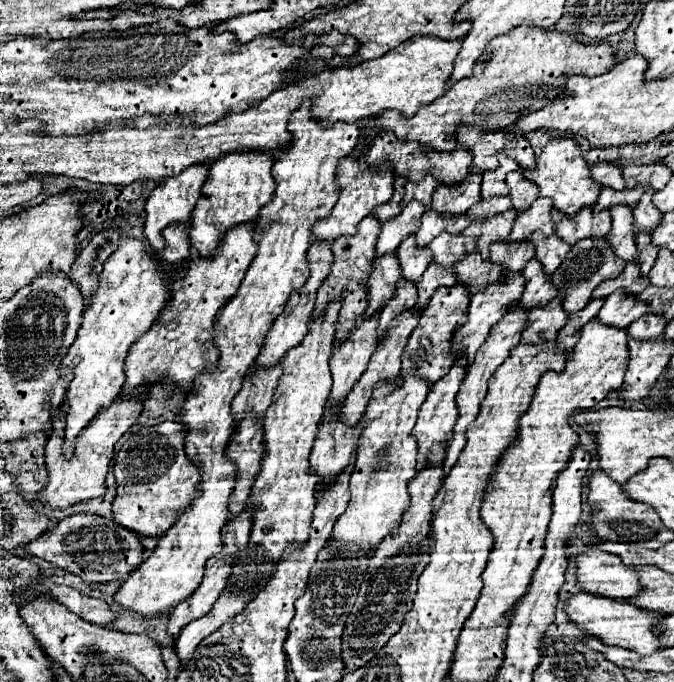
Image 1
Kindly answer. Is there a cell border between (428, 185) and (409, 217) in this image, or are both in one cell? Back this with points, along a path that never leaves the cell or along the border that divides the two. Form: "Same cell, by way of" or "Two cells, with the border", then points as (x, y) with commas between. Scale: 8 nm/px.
Two cells, with the border (401, 207), (406, 206), (408, 202), (417, 200), (418, 202), (420, 202), (420, 204), (423, 204), (425, 207), (430, 208)

